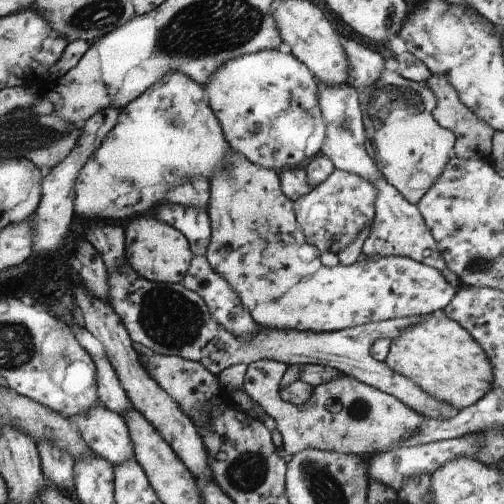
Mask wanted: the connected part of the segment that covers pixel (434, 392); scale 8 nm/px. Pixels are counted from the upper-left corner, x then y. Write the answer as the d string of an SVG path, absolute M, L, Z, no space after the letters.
M439 312L423 317L420 323L416 323L399 337L391 338L390 352L383 361L394 372L410 378L436 400L448 402L457 412L478 403L491 390L494 380L494 368L490 357L484 352L483 345L463 325L445 314L440 315Z

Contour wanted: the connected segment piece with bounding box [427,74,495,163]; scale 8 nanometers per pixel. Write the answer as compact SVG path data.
M432 75L428 79L428 88L435 93L437 98L434 117L444 128L451 129L455 133L454 156L462 158L483 158L485 161L493 162L493 134L495 129L474 112L464 106L459 99L458 93L443 75Z

